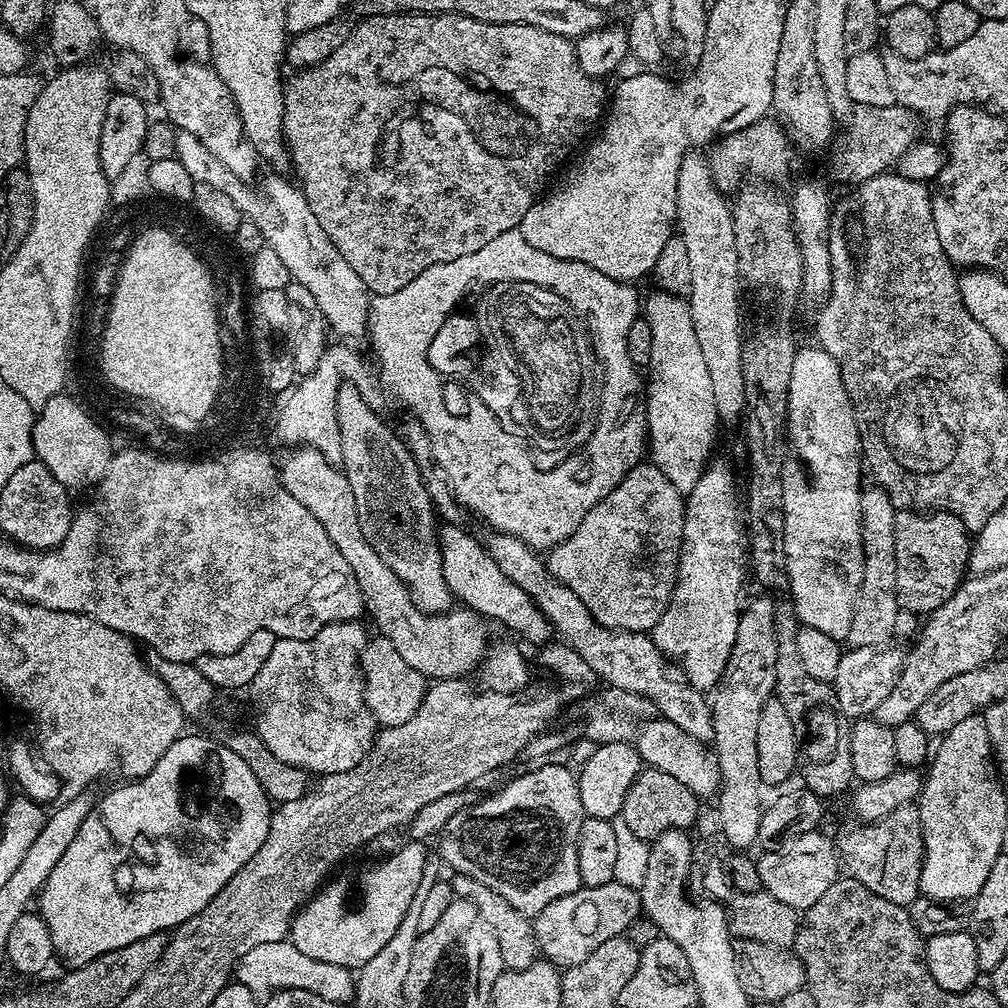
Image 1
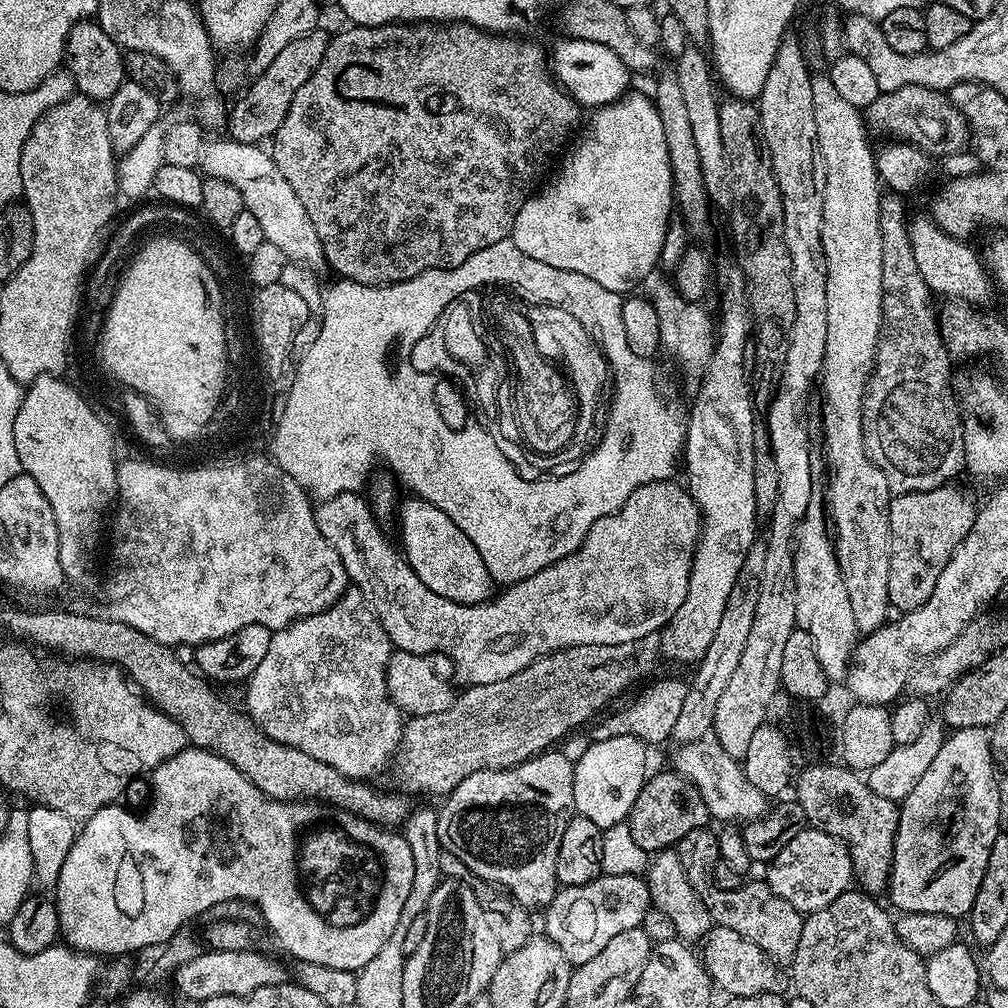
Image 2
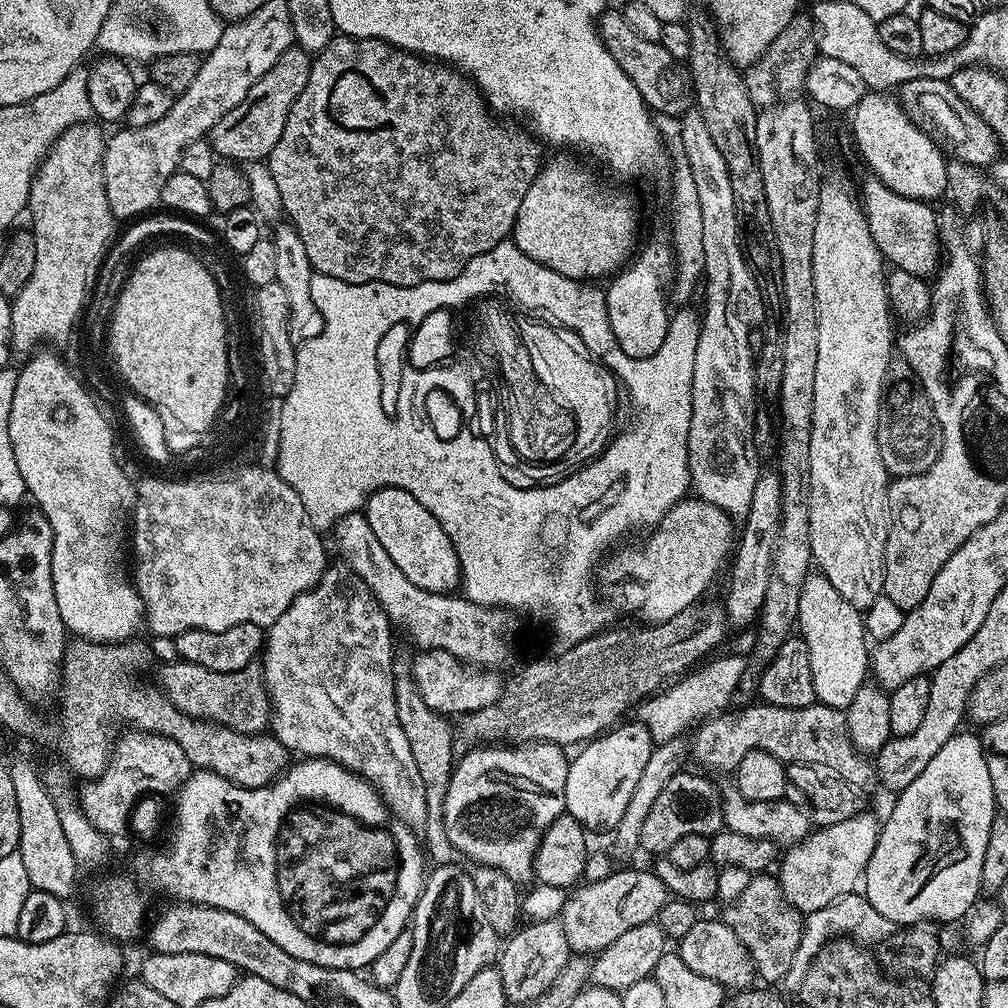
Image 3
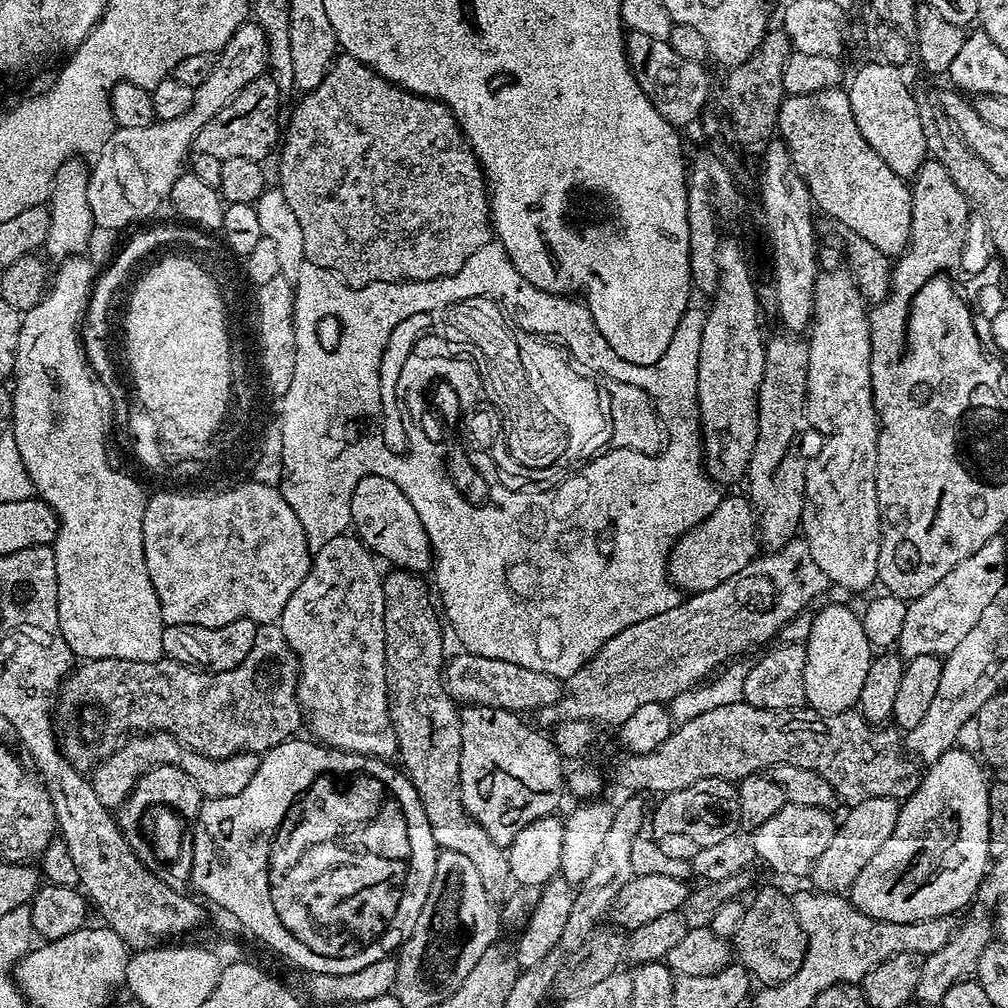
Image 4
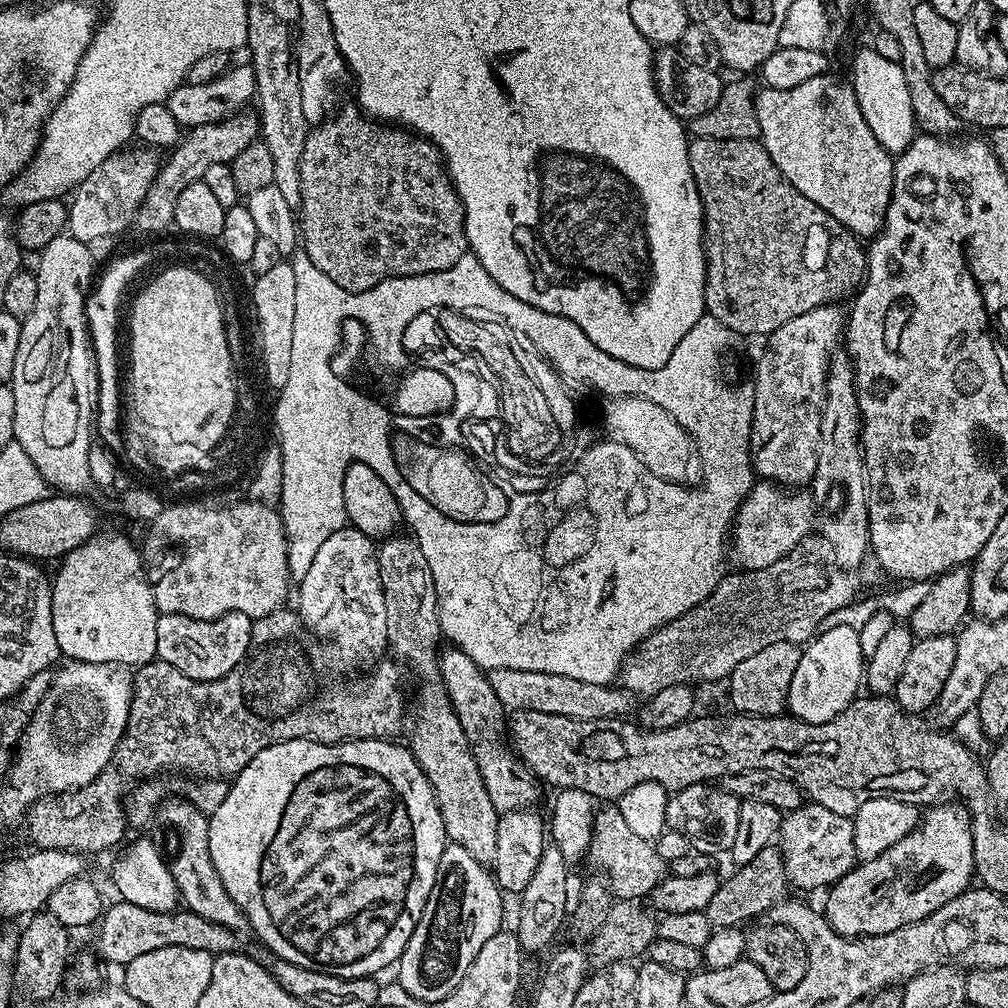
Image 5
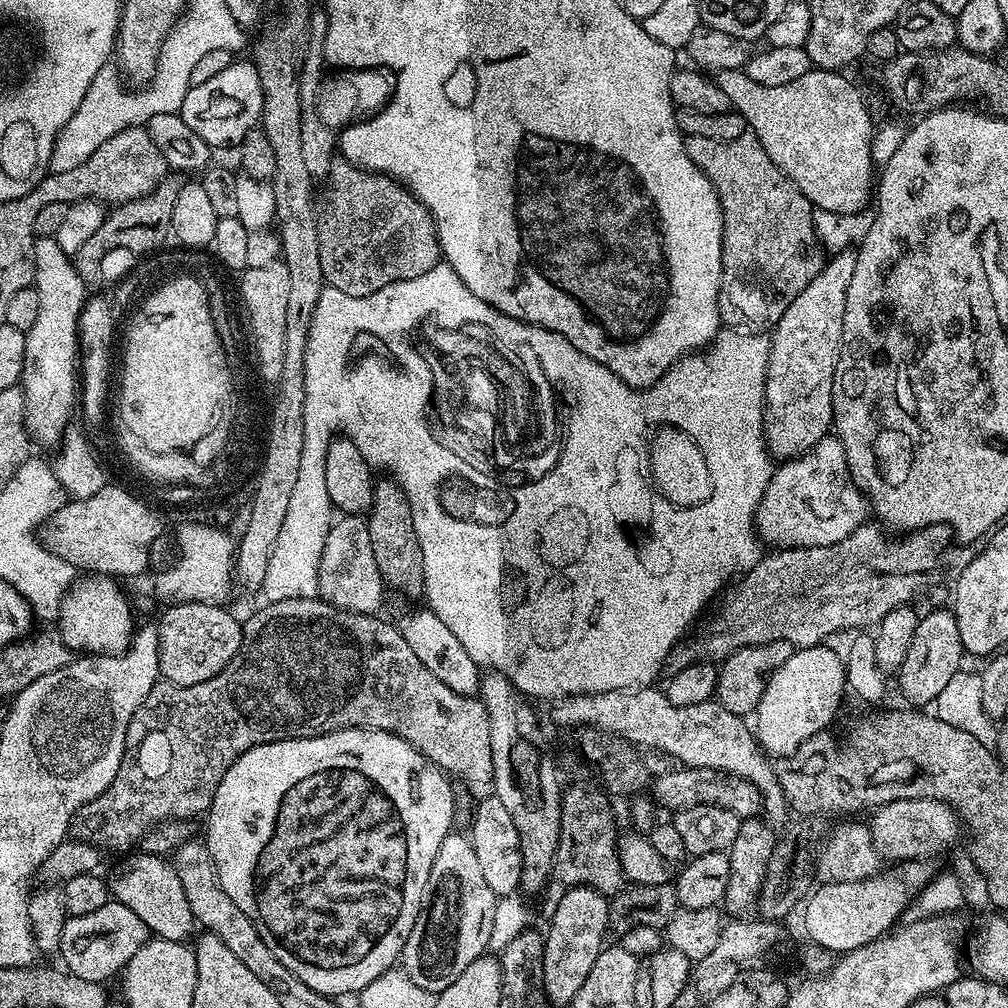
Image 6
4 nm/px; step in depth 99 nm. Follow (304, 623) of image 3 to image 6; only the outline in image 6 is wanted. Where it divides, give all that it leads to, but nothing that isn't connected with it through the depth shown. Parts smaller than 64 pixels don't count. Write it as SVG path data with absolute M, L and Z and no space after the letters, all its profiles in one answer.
M344 514L333 519L332 528L326 534L326 546L322 546L318 582L319 595L336 608L342 608L346 612L361 612L367 616L380 612L386 585L378 570L378 562L374 562L368 521L363 515Z

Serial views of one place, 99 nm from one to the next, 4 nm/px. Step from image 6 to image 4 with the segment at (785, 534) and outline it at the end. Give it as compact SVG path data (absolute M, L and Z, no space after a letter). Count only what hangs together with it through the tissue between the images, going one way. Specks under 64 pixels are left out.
M725 495L717 508L688 532L683 532L668 551L668 578L681 593L705 592L731 576L739 576L758 553L756 514L747 497Z

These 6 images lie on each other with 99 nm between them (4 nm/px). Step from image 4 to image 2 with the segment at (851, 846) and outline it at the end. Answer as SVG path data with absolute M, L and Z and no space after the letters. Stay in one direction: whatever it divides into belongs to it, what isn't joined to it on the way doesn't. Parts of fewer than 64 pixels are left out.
M805 826L791 838L766 864L766 870L766 882L772 887L774 894L778 894L778 898L786 898L786 902L790 902L790 906L797 908L801 914L817 912L830 906L834 898L849 891L854 884L852 859L847 844L820 828L811 826Z

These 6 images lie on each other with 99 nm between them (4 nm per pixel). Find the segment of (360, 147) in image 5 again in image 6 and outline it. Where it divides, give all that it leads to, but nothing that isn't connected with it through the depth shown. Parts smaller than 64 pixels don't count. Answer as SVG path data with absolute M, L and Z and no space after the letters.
M336 162L328 169L326 183L328 189L324 192L324 204L322 200L318 212L318 254L322 258L322 274L327 287L362 298L374 294L374 290L382 290L382 286L418 278L441 263L442 253L432 214L400 181L357 168L354 164Z

